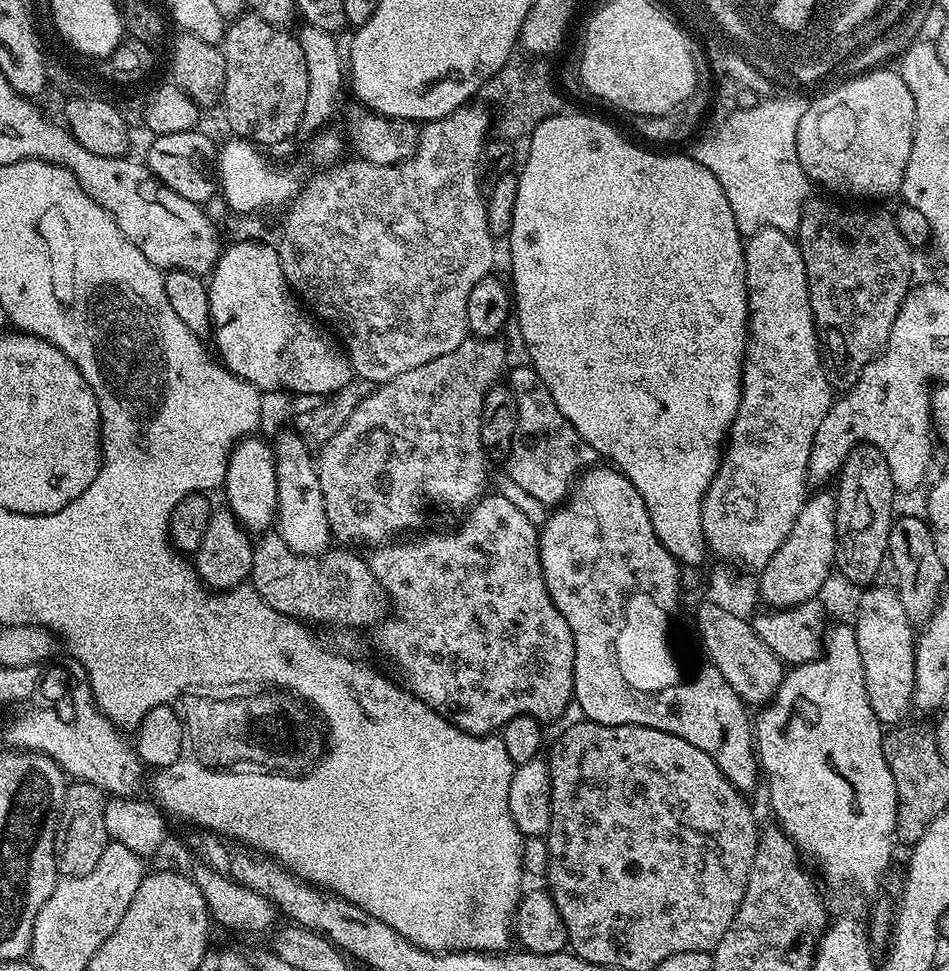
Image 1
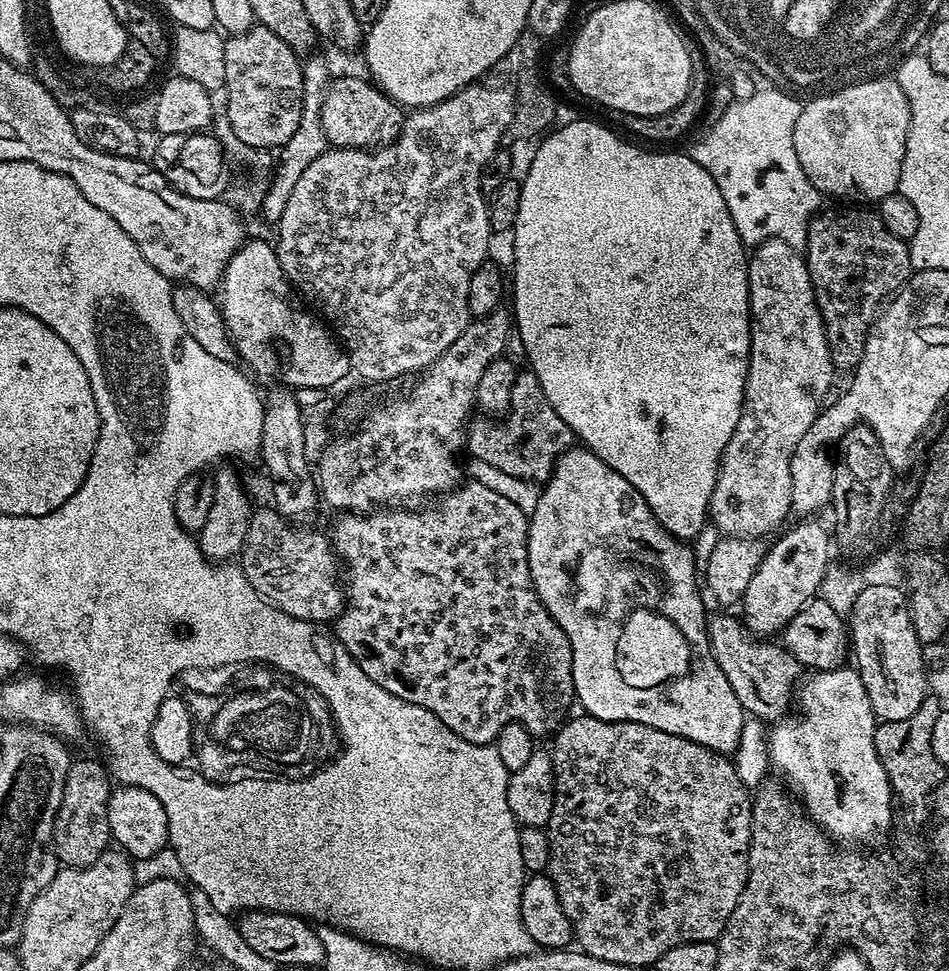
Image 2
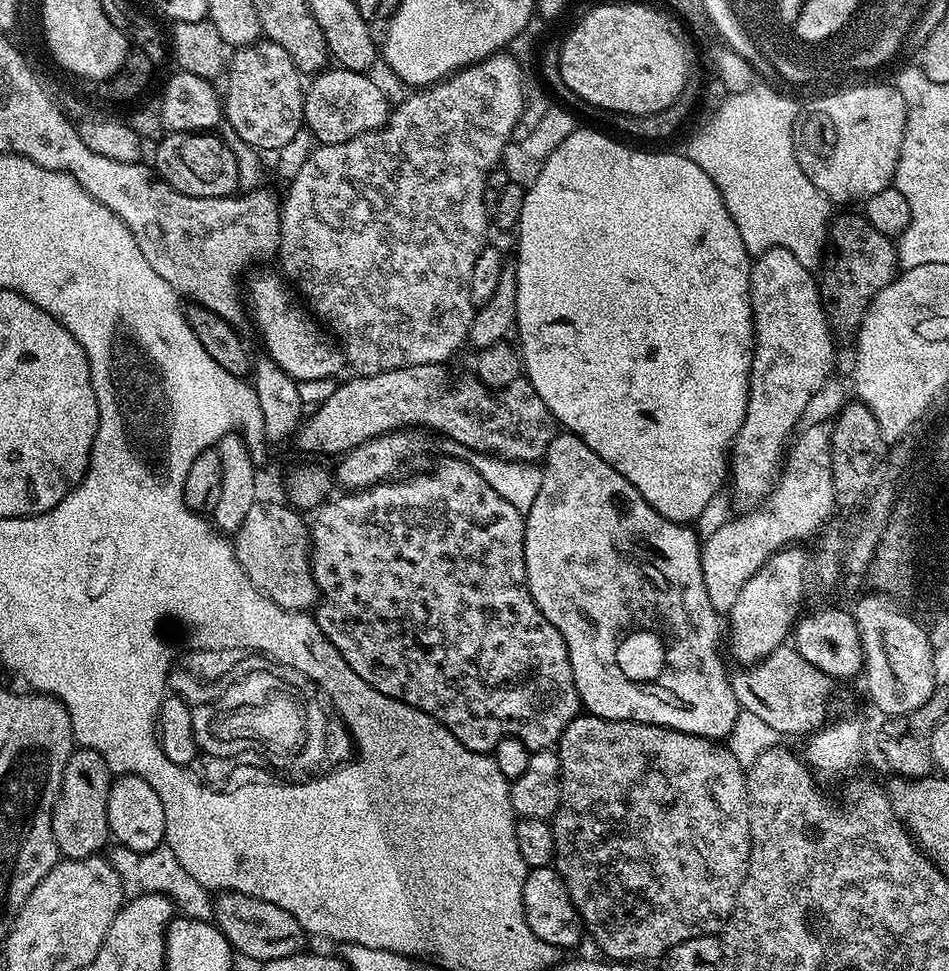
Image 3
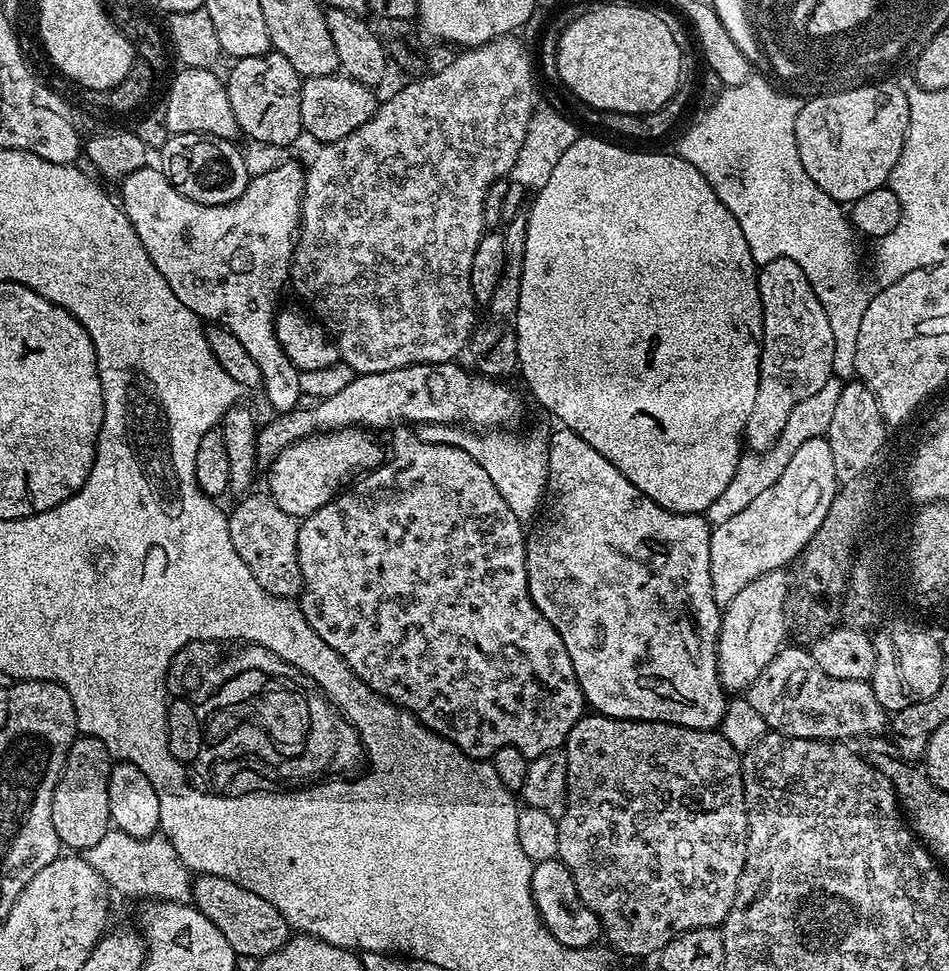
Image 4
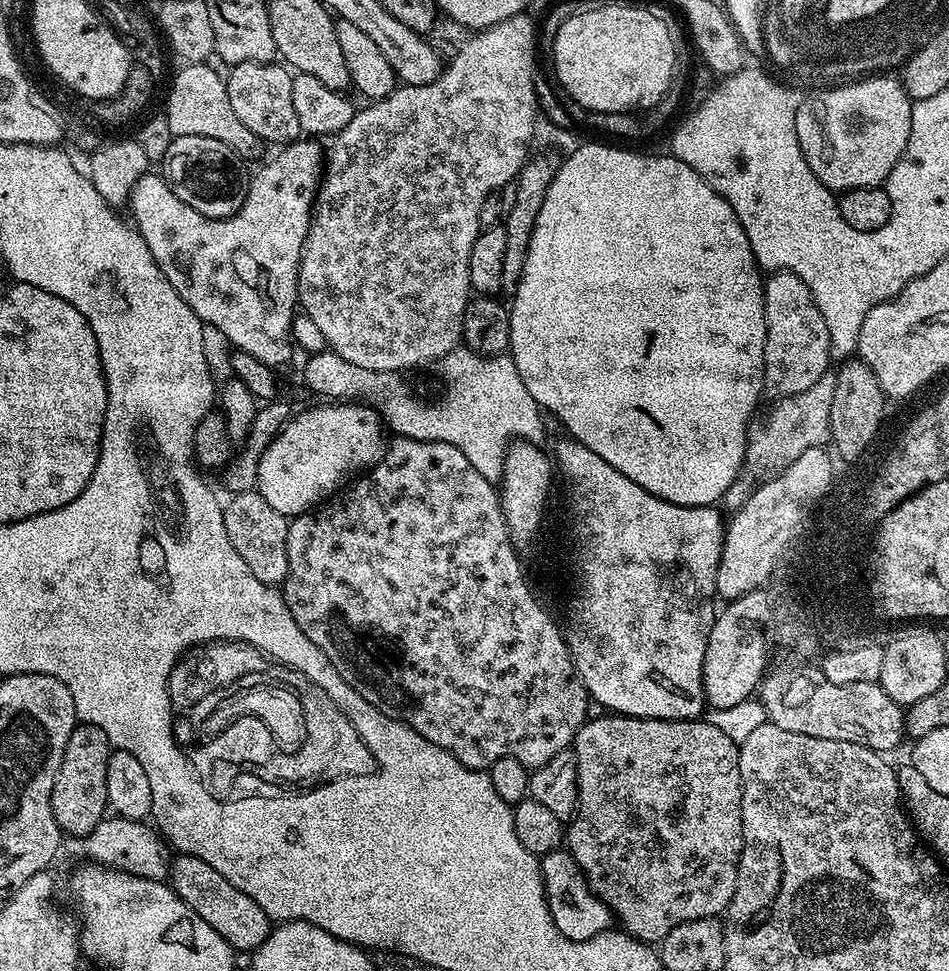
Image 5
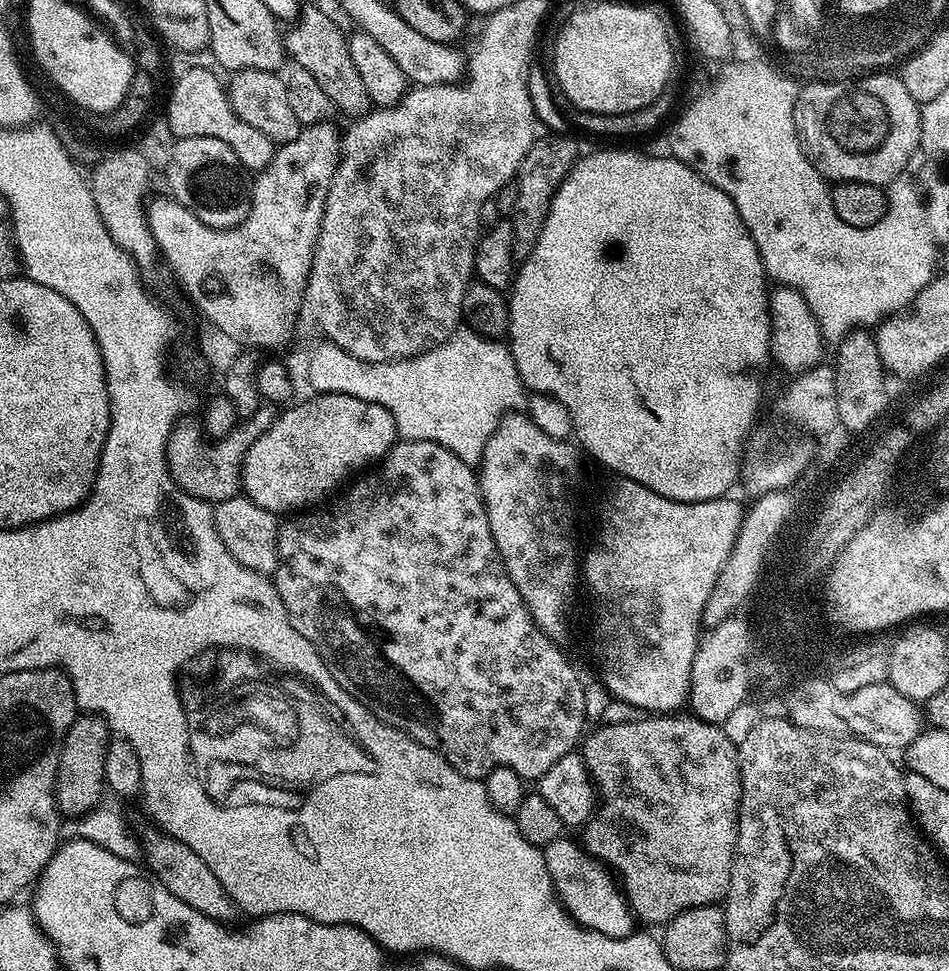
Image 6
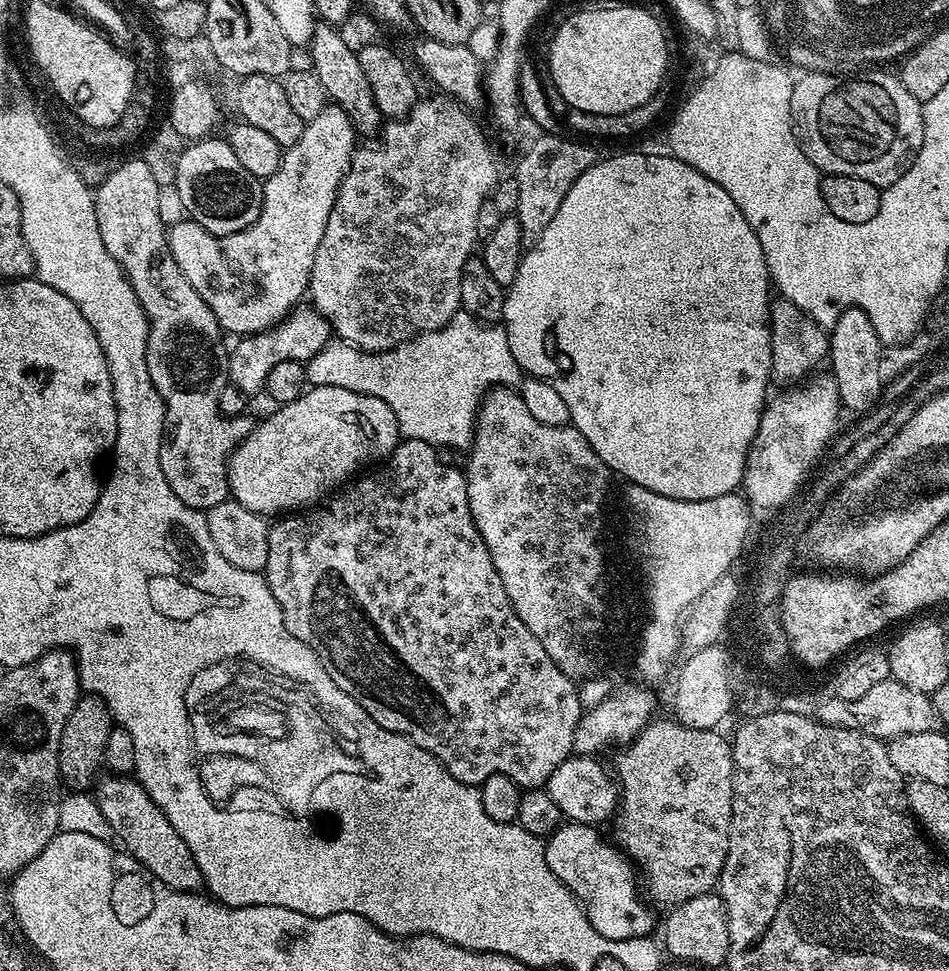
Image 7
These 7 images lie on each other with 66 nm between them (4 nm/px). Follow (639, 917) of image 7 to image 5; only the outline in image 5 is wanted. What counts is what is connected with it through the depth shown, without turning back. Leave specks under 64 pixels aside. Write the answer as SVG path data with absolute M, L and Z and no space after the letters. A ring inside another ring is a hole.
M557 850L546 854L540 860L540 873L544 879L544 893L548 899L550 916L554 918L554 924L566 938L574 942L582 942L594 938L598 934L609 931L613 927L614 917L612 911L596 897L584 871L574 862L567 850Z

